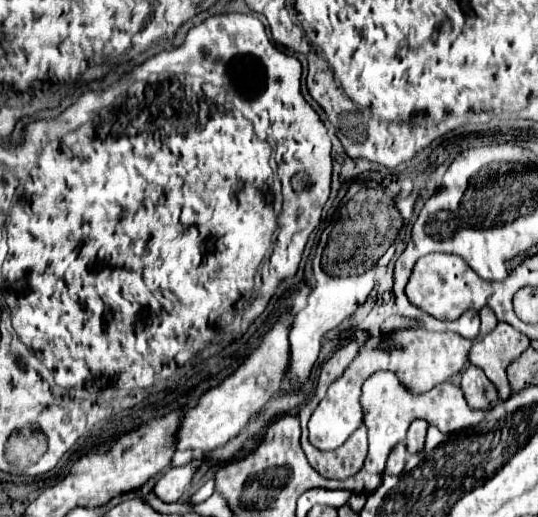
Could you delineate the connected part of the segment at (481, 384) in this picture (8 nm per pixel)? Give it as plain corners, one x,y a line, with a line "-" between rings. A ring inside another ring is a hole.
468,366
462,374
460,388
464,392
464,398
472,410
490,412
498,398
498,390
494,390
494,384
486,378
486,374
478,366

